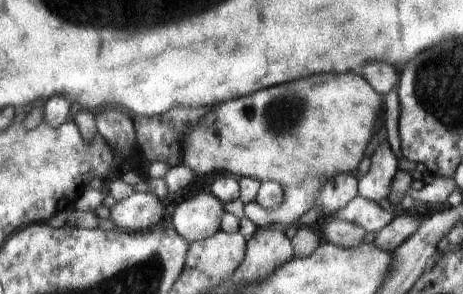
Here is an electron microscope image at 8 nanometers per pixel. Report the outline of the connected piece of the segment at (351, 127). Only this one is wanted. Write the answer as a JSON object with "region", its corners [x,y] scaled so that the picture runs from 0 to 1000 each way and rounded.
{"region":[[[683,252],[609,293],[587,293],[579,306],[562,306],[562,320],[475,354],[449,384],[434,422],[417,432],[400,466],[395,558],[408,565],[423,599],[501,585],[562,619],[592,616],[611,636],[648,633],[667,602],[702,616],[773,571],[786,537],[786,503],[808,456],[821,367],[825,323],[782,252]]]}

